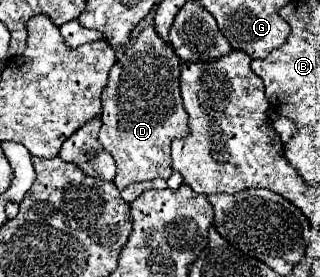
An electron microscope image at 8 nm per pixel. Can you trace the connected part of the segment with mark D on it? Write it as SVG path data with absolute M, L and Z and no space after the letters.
M146 26L134 44L124 48L124 56L116 60L110 70L108 84L102 92L102 128L100 128L100 144L108 150L116 160L116 178L114 184L118 190L124 190L132 182L144 182L154 178L168 178L172 174L170 160L170 142L172 138L180 138L188 134L188 114L182 106L180 96L180 58L176 56L172 44L164 42L154 26Z

